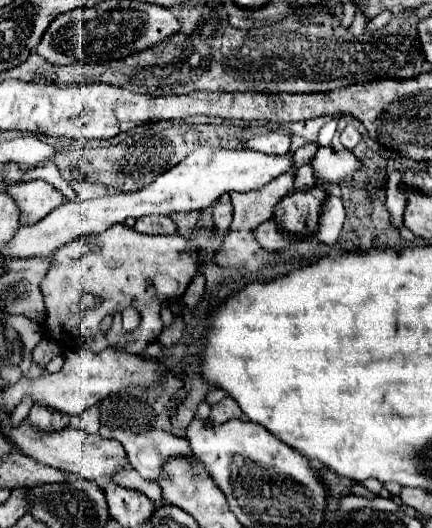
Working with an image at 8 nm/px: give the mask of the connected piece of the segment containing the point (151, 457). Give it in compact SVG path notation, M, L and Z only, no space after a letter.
M112 428L112 438L122 442L130 464L140 472L146 480L156 480L162 464L172 454L186 454L188 458L190 448L184 438L162 430L148 430L148 432L126 432L120 428Z

